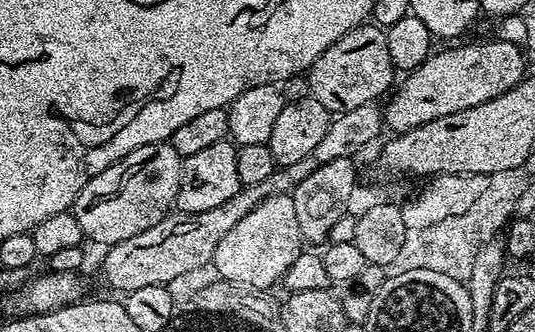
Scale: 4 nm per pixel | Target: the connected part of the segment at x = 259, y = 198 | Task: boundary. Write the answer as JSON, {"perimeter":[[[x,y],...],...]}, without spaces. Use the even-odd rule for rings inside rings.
{"perimeter":[[[378,103],[338,113],[332,119],[329,130],[325,130],[325,138],[321,138],[317,150],[313,150],[313,154],[305,154],[301,162],[276,167],[275,172],[262,182],[242,185],[239,192],[229,198],[229,202],[221,202],[221,206],[213,206],[213,210],[172,211],[164,220],[157,222],[157,226],[149,226],[149,230],[141,230],[141,234],[133,234],[133,238],[125,238],[125,242],[110,245],[103,256],[104,282],[113,291],[119,292],[115,294],[126,294],[141,290],[141,286],[165,286],[182,273],[214,261],[217,242],[221,242],[221,238],[225,238],[225,234],[229,234],[229,230],[233,230],[233,226],[237,226],[237,222],[241,222],[249,210],[265,202],[265,198],[294,192],[298,184],[305,182],[305,178],[317,170],[319,164],[333,162],[333,158],[354,157],[378,136],[384,126],[382,107]]]}

